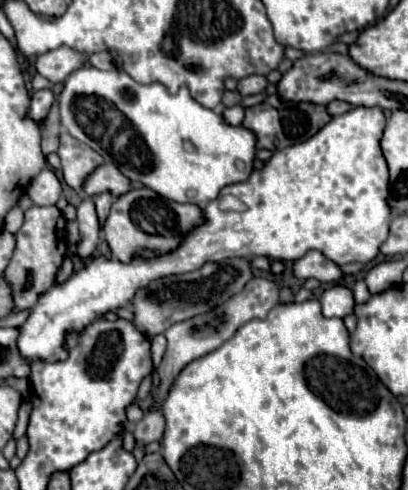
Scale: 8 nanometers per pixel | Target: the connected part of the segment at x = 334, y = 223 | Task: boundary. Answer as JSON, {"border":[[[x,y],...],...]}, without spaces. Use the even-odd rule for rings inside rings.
{"border":[[[355,107],[339,117],[333,117],[311,139],[299,145],[291,145],[287,149],[275,151],[271,159],[261,169],[255,169],[247,181],[227,185],[221,191],[221,195],[231,193],[239,197],[249,207],[247,211],[209,211],[209,205],[207,205],[207,209],[203,211],[207,223],[191,231],[173,253],[167,253],[157,259],[149,259],[149,261],[133,259],[131,263],[121,263],[117,259],[105,259],[105,257],[89,259],[63,285],[53,285],[35,303],[33,313],[21,325],[21,337],[17,341],[21,357],[25,361],[65,359],[67,353],[63,349],[63,337],[67,331],[71,329],[79,331],[91,321],[99,319],[103,313],[115,311],[117,307],[127,307],[135,291],[141,287],[147,287],[149,281],[153,279],[187,273],[187,271],[199,269],[203,263],[209,263],[209,261],[223,261],[231,257],[253,259],[257,255],[279,259],[279,261],[281,259],[297,261],[309,249],[317,249],[337,265],[345,265],[353,261],[369,263],[379,253],[381,243],[387,239],[389,219],[391,219],[391,209],[387,205],[389,171],[379,147],[383,129],[385,129],[385,115],[381,109]]]}

